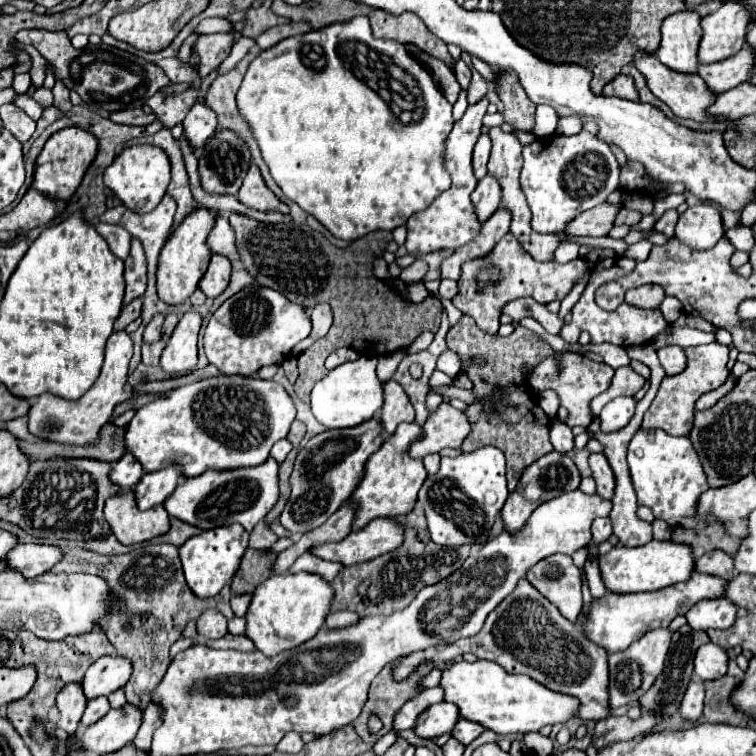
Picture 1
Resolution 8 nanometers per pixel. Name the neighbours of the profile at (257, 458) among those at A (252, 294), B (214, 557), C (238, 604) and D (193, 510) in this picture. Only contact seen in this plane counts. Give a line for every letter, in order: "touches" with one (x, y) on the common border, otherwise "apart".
A: touches (237, 374)
B: apart
C: apart
D: touches (228, 469)

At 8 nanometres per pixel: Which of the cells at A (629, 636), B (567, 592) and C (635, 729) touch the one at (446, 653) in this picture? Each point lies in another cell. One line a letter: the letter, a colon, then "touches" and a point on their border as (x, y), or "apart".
A: touches (590, 639)
B: touches (549, 601)
C: touches (603, 718)

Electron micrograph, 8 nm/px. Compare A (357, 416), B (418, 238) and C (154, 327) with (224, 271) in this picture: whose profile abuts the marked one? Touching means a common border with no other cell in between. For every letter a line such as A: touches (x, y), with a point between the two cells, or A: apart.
A: apart
B: apart
C: apart

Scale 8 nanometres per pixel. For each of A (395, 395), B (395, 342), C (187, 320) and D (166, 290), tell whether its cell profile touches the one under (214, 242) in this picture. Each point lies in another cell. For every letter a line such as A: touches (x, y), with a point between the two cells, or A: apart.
A: apart
B: touches (235, 240)
C: apart
D: touches (209, 234)

